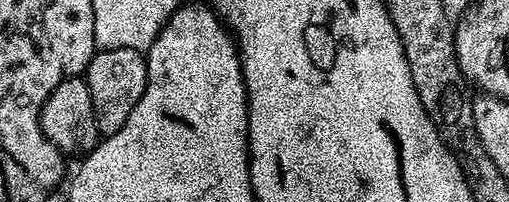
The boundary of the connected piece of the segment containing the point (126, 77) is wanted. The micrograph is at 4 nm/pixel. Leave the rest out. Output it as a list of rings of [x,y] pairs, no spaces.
[[[119,47],[94,52],[84,71],[85,82],[91,91],[91,103],[95,111],[95,123],[102,138],[115,135],[127,123],[127,115],[135,111],[135,103],[143,99],[147,87],[146,54],[140,49]]]

